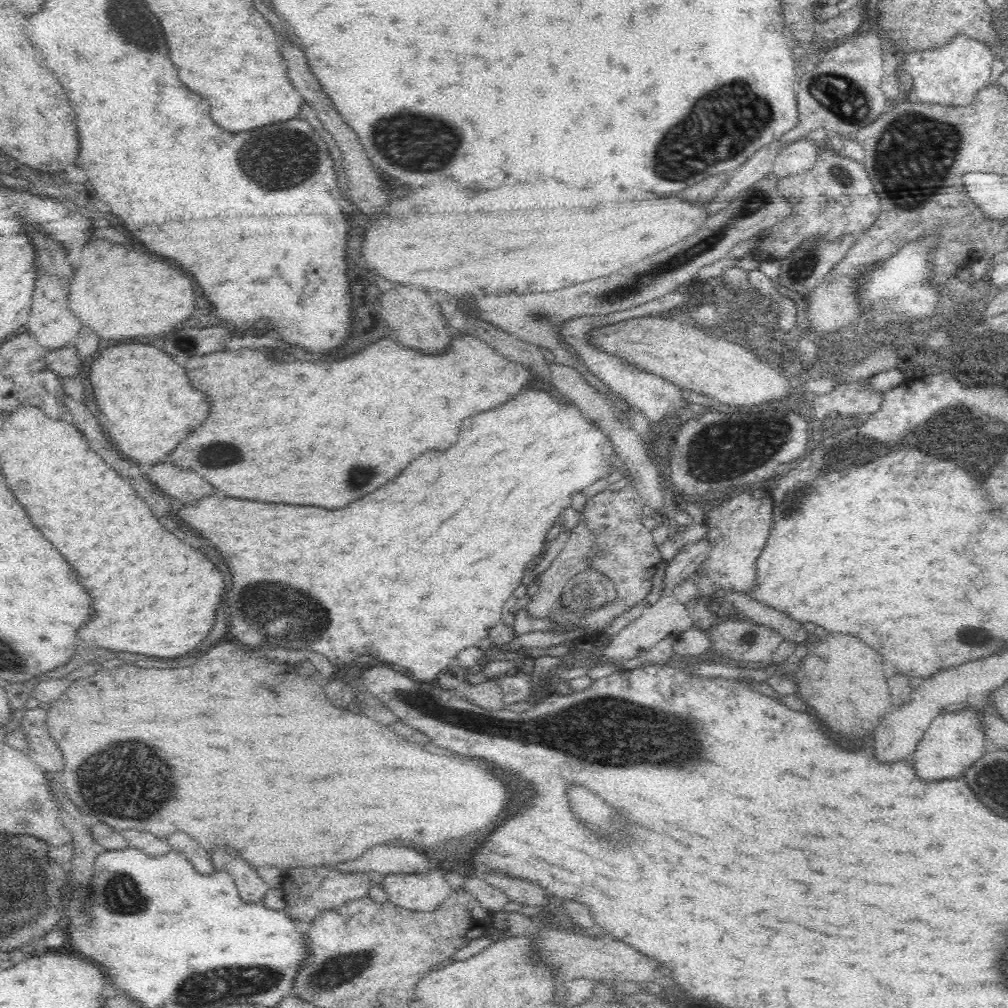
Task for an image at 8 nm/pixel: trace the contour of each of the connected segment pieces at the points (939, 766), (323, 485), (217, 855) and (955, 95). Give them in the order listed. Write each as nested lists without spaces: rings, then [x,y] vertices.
[[[970,707],[941,712],[930,724],[911,757],[918,779],[926,782],[960,778],[988,750],[982,715]]]
[[[453,333],[452,344],[444,354],[422,354],[418,350],[400,346],[394,340],[378,340],[364,350],[352,354],[352,358],[344,360],[320,360],[320,362],[300,362],[300,360],[286,360],[284,356],[278,360],[274,354],[268,354],[258,348],[242,348],[234,352],[214,352],[206,356],[192,356],[188,360],[186,372],[194,388],[210,396],[212,402],[212,414],[210,418],[196,430],[192,432],[180,448],[172,452],[172,462],[176,462],[182,468],[192,468],[198,472],[204,480],[214,484],[218,490],[222,490],[226,496],[234,498],[244,498],[244,500],[260,500],[260,502],[284,502],[284,504],[300,504],[300,506],[322,506],[322,508],[344,508],[352,500],[358,500],[366,496],[368,492],[374,492],[376,488],[384,486],[392,478],[396,478],[416,456],[410,454],[420,454],[428,448],[434,446],[434,450],[444,450],[450,448],[458,440],[458,430],[464,418],[474,416],[478,412],[490,410],[494,406],[500,406],[508,402],[514,394],[518,394],[524,386],[526,389],[535,384],[534,376],[530,367],[512,362],[498,351],[490,348],[490,345],[474,336],[456,336]]]
[[[222,848],[222,850],[212,852],[212,860],[216,866],[222,864],[222,868],[226,868],[233,876],[242,900],[258,902],[258,900],[264,899],[266,891],[269,889],[268,884],[258,876],[258,872],[248,862],[244,862],[240,858],[240,852],[232,854],[228,848]]]
[[[964,34],[954,36],[949,43],[944,46],[936,47],[934,50],[926,49],[924,52],[908,51],[905,54],[904,64],[902,68],[908,72],[914,80],[910,97],[923,102],[941,104],[944,106],[968,106],[972,104],[972,100],[983,89],[990,85],[990,71],[994,55],[990,46],[986,43],[977,41],[974,38],[968,38]]]

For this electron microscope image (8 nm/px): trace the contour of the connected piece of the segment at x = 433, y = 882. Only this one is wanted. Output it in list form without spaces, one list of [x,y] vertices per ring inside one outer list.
[[[438,864],[428,874],[390,874],[377,882],[388,900],[411,911],[433,911],[448,898],[452,888]]]

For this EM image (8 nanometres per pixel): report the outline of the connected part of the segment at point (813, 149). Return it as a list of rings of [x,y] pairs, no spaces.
[[[800,139],[781,148],[774,160],[772,174],[776,178],[808,172],[818,160],[821,145],[809,139]]]

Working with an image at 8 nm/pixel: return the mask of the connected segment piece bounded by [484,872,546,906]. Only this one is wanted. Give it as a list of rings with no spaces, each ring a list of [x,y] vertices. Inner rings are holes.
[[[488,872],[488,874],[484,874],[484,880],[502,890],[510,900],[516,900],[520,904],[528,904],[528,906],[546,904],[544,888],[540,888],[536,884],[530,884],[528,880],[514,878],[514,876],[504,876],[500,872]]]

